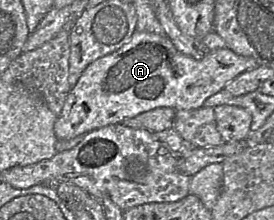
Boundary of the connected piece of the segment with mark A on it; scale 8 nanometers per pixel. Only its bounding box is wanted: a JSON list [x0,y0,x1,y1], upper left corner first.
[54,31,258,141]

